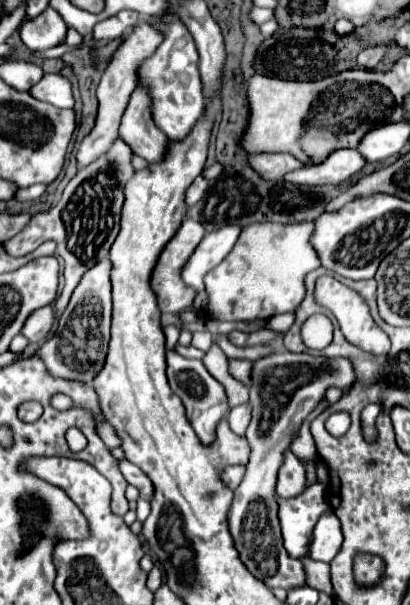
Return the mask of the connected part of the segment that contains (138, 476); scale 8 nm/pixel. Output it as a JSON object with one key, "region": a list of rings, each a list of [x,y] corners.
{"region":[[[119,459],[119,467],[121,467],[121,473],[125,475],[125,479],[141,491],[141,497],[151,501],[153,499],[153,481],[149,481],[149,477],[137,465],[133,465],[125,459]]]}

